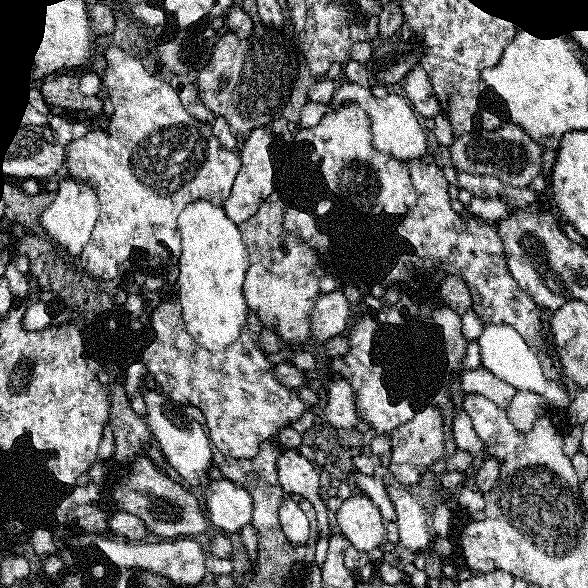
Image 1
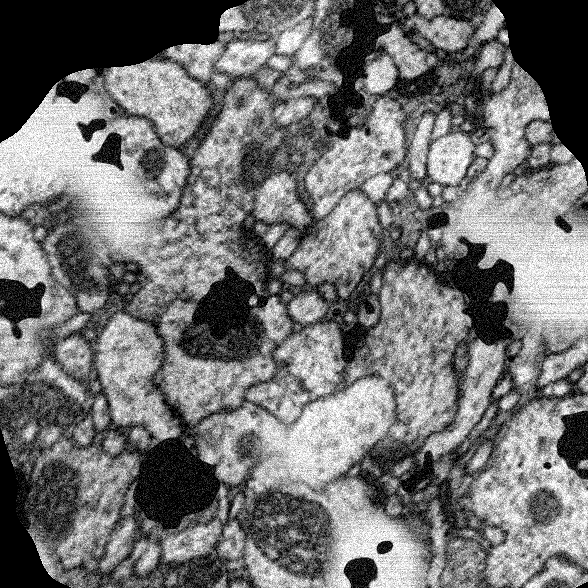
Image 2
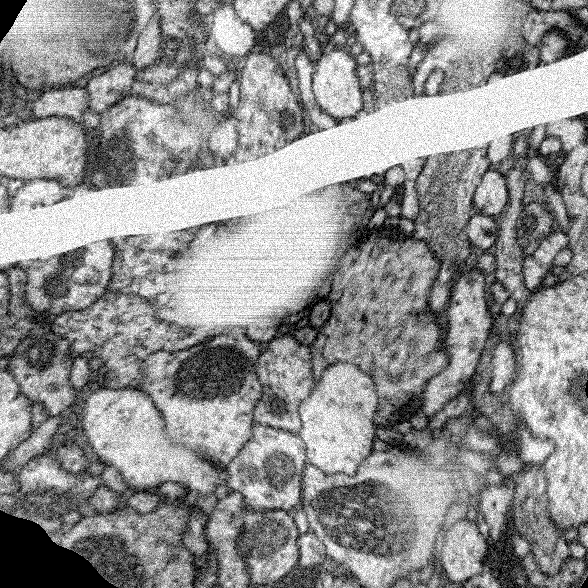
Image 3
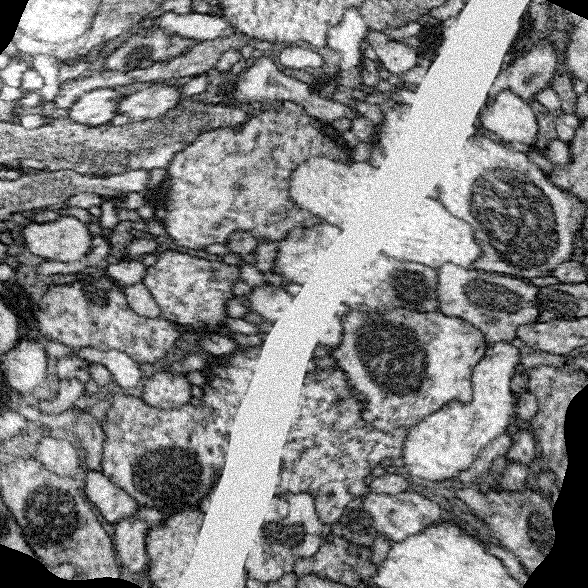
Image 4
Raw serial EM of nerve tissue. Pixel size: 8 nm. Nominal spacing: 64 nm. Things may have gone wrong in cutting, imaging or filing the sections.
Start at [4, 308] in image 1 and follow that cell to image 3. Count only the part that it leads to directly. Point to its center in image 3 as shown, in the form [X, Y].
[587, 535]

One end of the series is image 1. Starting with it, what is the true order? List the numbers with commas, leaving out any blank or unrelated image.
1, 2, 3, 4

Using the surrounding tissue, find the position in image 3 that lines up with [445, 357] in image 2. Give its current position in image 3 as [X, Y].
[415, 306]

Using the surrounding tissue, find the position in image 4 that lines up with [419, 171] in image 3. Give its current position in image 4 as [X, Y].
[83, 179]

